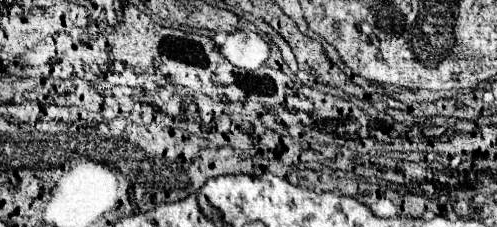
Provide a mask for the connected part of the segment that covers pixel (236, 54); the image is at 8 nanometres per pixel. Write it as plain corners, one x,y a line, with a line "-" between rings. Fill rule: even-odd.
233,32
223,42
221,54
237,68
257,70
269,60
269,42
257,32

